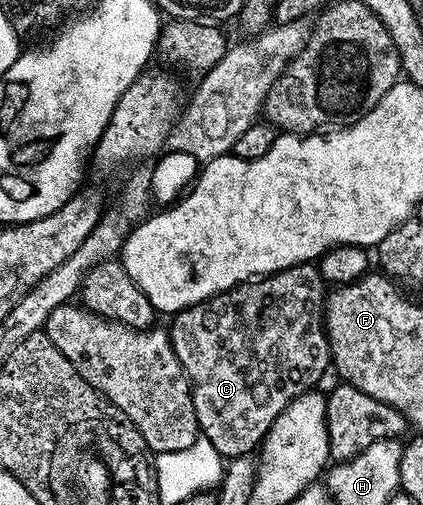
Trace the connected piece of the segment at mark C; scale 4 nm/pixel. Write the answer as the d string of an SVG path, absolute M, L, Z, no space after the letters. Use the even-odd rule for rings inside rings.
M298 264L275 276L264 276L251 283L241 284L230 292L222 292L212 300L204 304L198 304L187 312L179 312L173 317L174 328L172 327L172 339L174 349L180 358L180 362L186 368L186 374L190 378L194 390L194 405L196 406L196 418L201 435L216 446L216 450L224 458L237 458L249 456L261 449L266 436L272 430L276 418L284 414L284 410L294 399L309 392L322 380L326 371L331 371L332 357L330 355L330 333L326 328L326 302L328 299L328 283L314 264Z

